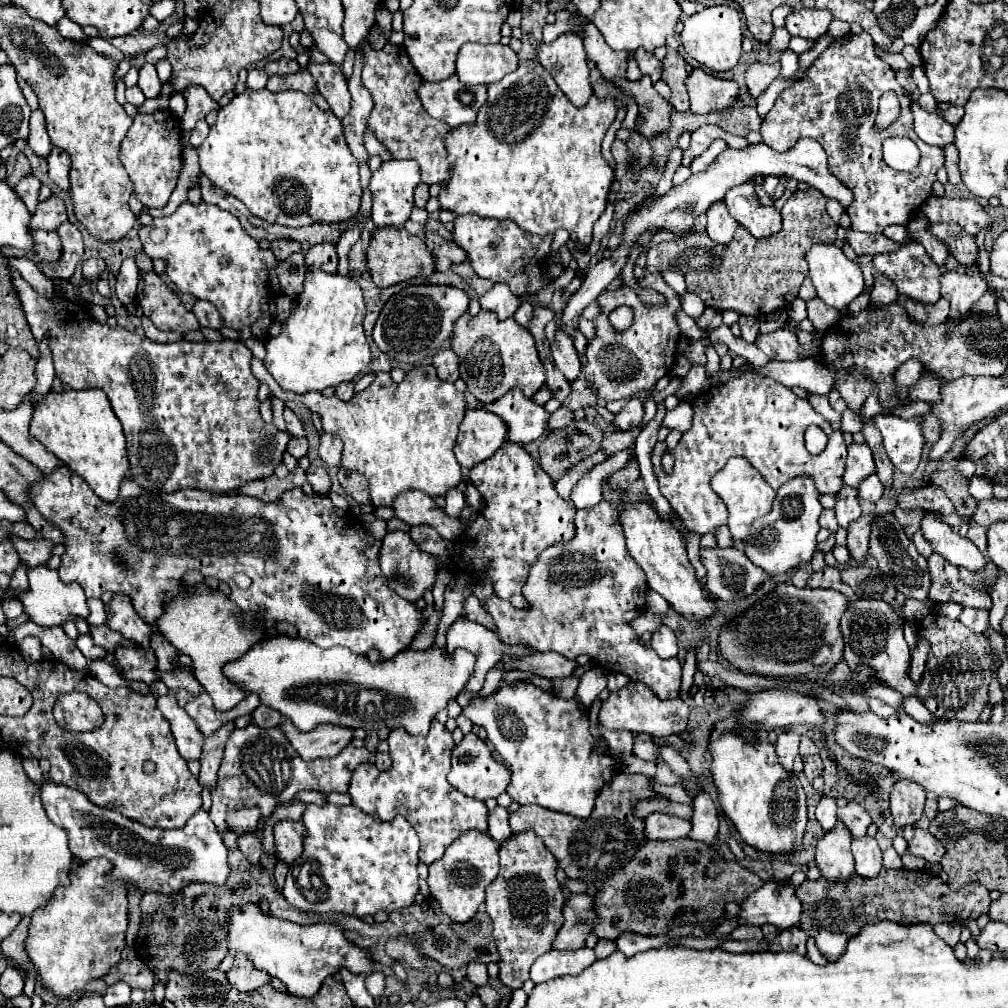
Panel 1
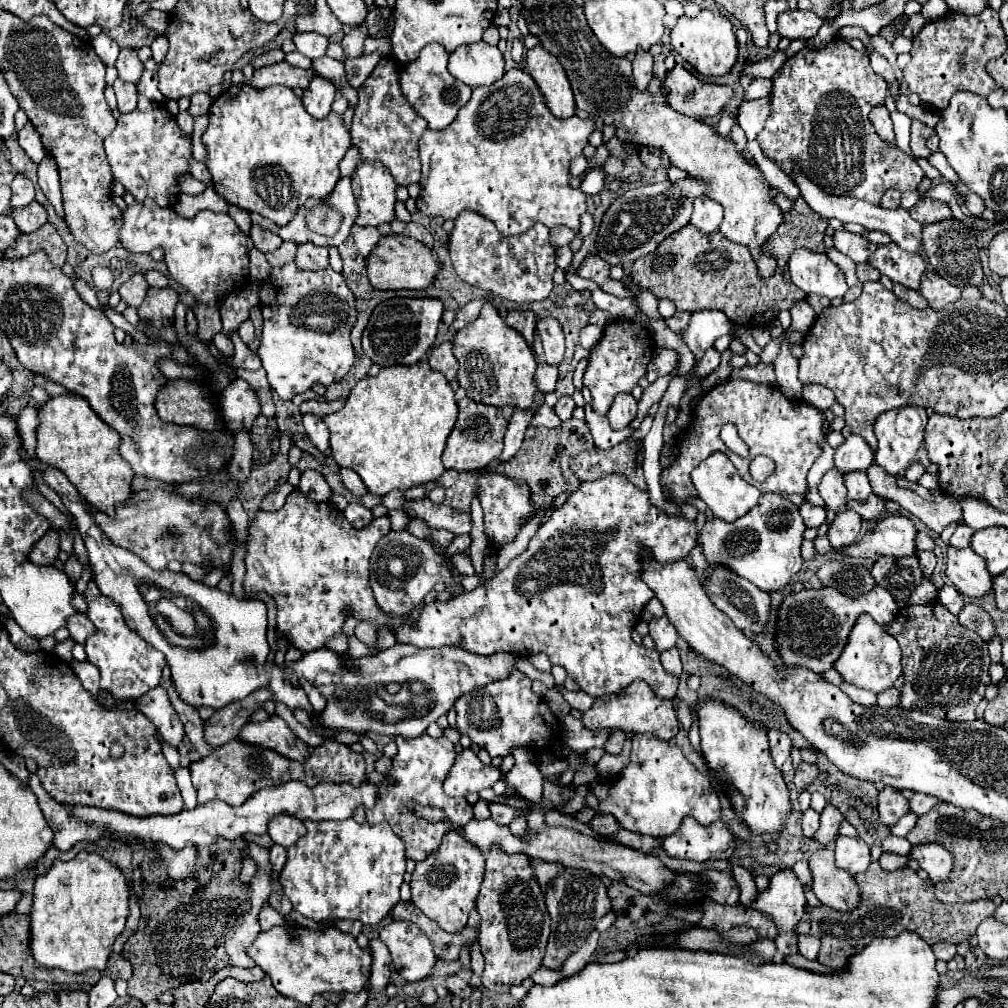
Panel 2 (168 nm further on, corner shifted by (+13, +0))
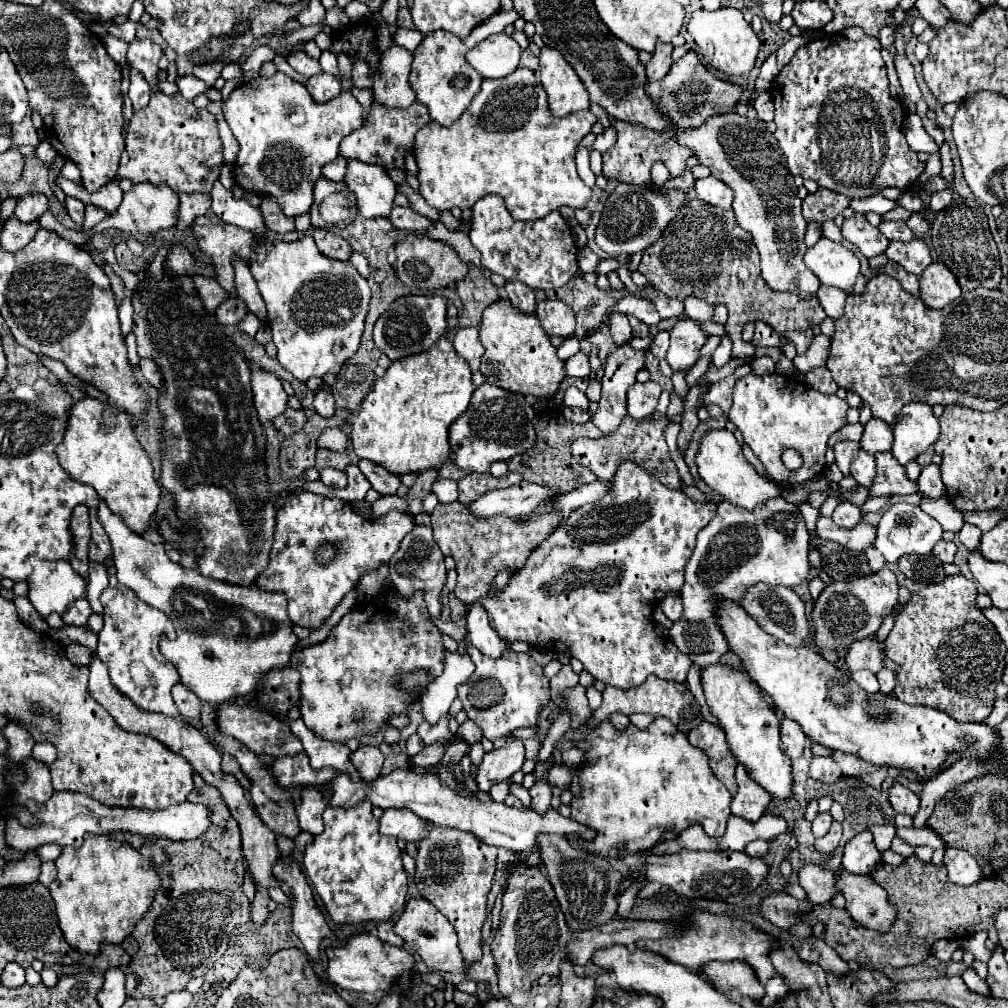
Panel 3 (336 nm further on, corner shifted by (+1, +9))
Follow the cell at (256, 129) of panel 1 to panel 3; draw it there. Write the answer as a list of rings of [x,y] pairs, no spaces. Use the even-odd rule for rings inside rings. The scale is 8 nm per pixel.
[[[275,72],[275,76],[271,76],[271,78],[259,76],[251,82],[241,84],[237,90],[231,92],[231,96],[227,100],[223,100],[223,116],[229,124],[229,128],[233,130],[235,138],[241,144],[241,150],[239,150],[239,156],[235,162],[237,184],[245,190],[275,196],[279,200],[279,206],[283,208],[283,212],[291,218],[309,212],[311,202],[313,202],[313,186],[315,186],[317,178],[321,176],[321,168],[339,156],[339,142],[363,124],[361,112],[363,112],[363,108],[351,92],[341,92],[331,102],[317,104],[317,102],[313,102],[311,94],[307,92],[307,88],[301,82],[285,76],[283,72]],[[269,164],[275,168],[275,172],[271,176],[265,172],[269,168]]]

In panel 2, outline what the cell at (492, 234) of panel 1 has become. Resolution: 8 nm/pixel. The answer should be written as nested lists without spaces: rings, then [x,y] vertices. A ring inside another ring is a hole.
[[[463,211],[455,219],[455,227],[449,235],[449,255],[457,275],[465,283],[477,285],[507,301],[543,301],[553,289],[551,277],[557,269],[555,249],[549,245],[549,229],[541,223],[535,223],[521,235],[505,237],[497,231],[493,221],[479,217],[473,211]]]

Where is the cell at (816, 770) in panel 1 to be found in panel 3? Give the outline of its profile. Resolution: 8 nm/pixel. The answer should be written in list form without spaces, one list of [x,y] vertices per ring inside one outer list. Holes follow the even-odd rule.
[[[813,756],[809,776],[815,778],[815,780],[821,780],[825,784],[835,784],[835,782],[839,782],[843,778],[843,772],[841,772],[841,768],[835,764],[835,760],[831,756],[829,758]]]

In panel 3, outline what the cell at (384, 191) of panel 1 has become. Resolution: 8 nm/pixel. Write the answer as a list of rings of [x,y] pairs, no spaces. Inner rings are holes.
[[[349,160],[343,182],[355,194],[355,204],[363,218],[389,216],[397,184],[387,176],[383,166]]]

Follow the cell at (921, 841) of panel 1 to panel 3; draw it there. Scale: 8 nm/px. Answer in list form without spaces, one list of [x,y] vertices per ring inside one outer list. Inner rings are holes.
[[[947,848],[943,864],[949,870],[949,880],[955,882],[955,884],[959,884],[959,886],[977,884],[983,878],[977,860],[969,852],[965,852],[965,850]]]

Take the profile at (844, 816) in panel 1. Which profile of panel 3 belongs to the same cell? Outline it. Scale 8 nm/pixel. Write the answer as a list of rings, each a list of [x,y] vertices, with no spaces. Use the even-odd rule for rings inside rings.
[[[833,822],[831,830],[823,838],[815,840],[815,850],[821,854],[833,854],[833,850],[839,846],[839,840],[841,840],[841,824]]]

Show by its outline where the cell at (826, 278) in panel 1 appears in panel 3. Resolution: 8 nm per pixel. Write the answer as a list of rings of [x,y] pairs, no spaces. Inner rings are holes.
[[[821,238],[805,254],[807,268],[825,286],[851,290],[859,274],[859,258],[839,242]]]

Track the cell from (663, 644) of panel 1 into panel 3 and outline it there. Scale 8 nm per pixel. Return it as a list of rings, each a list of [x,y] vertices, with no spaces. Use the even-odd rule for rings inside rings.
[[[667,592],[667,596],[661,600],[661,608],[671,622],[679,620],[679,616],[683,612],[683,602],[679,600],[679,592]]]

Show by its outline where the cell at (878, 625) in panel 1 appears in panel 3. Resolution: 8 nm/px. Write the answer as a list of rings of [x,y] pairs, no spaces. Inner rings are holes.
[[[869,636],[865,640],[857,640],[855,644],[851,644],[845,660],[847,660],[849,670],[867,668],[877,674],[883,668],[883,650],[879,642],[873,636]]]

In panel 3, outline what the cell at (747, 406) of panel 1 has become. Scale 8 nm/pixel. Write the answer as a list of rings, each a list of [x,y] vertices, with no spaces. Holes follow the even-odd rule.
[[[747,374],[735,384],[729,418],[741,430],[745,444],[749,444],[749,448],[761,460],[767,474],[777,484],[789,486],[803,484],[823,472],[827,440],[831,434],[835,434],[847,424],[847,408],[847,400],[839,398],[837,394],[815,392],[813,388],[807,388],[803,382],[797,382],[795,378],[783,374]],[[787,448],[801,452],[803,466],[799,470],[785,468],[781,454]]]

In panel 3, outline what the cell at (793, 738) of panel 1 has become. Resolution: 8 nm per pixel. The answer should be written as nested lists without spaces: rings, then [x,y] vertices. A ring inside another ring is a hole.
[[[791,718],[781,720],[781,742],[783,742],[781,748],[789,758],[799,758],[803,754],[805,738],[807,736],[799,728],[799,724],[795,724],[795,720]]]

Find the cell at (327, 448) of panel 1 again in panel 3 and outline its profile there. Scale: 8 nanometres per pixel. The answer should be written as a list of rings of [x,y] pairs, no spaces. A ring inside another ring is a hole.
[[[319,390],[315,394],[315,402],[313,402],[315,410],[323,416],[323,418],[329,418],[333,412],[335,412],[335,402],[333,402],[333,394],[327,392],[327,390]]]

